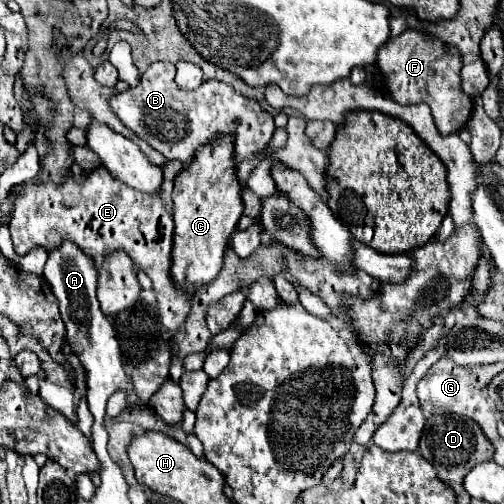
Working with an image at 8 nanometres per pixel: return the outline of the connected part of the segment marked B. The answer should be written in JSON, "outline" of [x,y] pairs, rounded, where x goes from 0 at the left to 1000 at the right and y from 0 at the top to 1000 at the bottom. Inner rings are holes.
{"outline":[[[315,121],[280,149],[272,173],[220,192],[220,216],[236,236],[331,315],[379,323],[395,292],[450,268],[462,272],[462,319],[478,323],[534,284],[546,260],[542,228],[510,200],[474,188],[466,177],[427,157],[407,161],[387,181],[363,181],[347,169],[343,153],[347,129]]]}

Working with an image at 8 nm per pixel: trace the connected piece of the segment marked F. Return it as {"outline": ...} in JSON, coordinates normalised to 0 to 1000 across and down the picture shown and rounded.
{"outline":[[[815,58],[792,73],[776,73],[748,109],[748,137],[764,169],[760,181],[792,208],[847,204],[855,212],[863,252],[875,268],[907,264],[935,232],[938,200],[915,181],[915,133],[915,109],[903,97],[871,85],[871,77],[855,77]]]}

